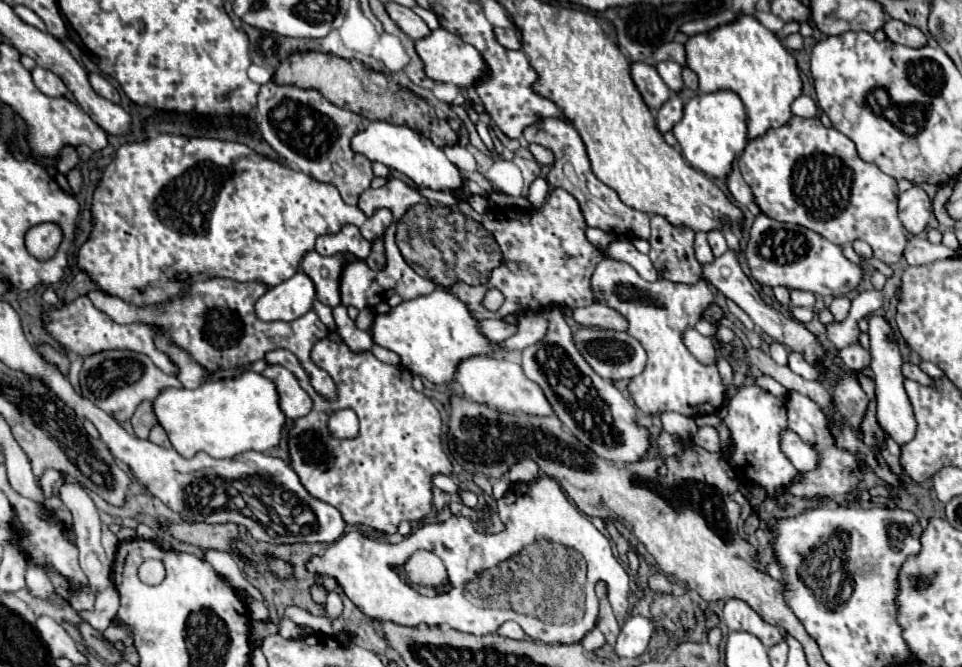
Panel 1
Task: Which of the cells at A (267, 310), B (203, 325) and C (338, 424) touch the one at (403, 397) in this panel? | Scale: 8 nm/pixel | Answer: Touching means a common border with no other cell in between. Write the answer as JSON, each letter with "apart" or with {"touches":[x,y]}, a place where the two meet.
{"A":"apart","B":{"touches":[306,372]},"C":{"touches":[339,437]}}

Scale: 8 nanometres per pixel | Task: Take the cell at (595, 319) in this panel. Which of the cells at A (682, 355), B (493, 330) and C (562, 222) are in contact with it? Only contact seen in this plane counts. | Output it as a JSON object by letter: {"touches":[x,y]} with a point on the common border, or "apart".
{"A":{"touches":[614,310]},"B":"apart","C":{"touches":[584,306]}}

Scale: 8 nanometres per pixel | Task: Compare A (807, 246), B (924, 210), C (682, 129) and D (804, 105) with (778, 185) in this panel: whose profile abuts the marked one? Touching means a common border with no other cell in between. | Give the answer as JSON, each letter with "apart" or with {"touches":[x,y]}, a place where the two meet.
{"A":{"touches":[802,226]},"B":{"touches":[899,217]},"C":{"touches":[743,149]},"D":{"touches":[805,116]}}

